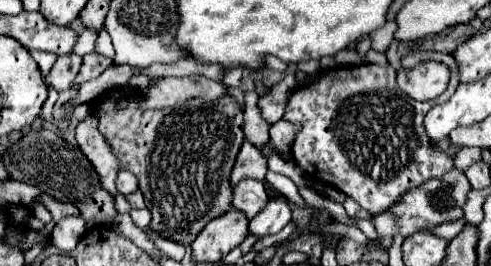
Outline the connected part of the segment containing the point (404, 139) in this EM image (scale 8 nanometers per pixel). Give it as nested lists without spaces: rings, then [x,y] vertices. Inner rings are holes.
[[[443,52],[409,54],[407,58],[401,60],[401,66],[417,66],[425,60],[443,62],[451,70],[451,80],[447,90],[441,96],[427,102],[417,102],[409,98],[405,92],[401,92],[397,86],[397,70],[393,66],[379,66],[379,64],[361,64],[353,68],[329,70],[321,74],[317,82],[297,88],[287,100],[283,120],[301,124],[301,130],[297,132],[297,138],[291,148],[293,159],[301,166],[301,170],[311,180],[321,180],[339,188],[345,196],[353,198],[361,208],[369,210],[371,214],[387,212],[411,188],[417,188],[423,182],[431,178],[439,178],[445,172],[449,172],[453,168],[453,158],[447,156],[445,152],[439,152],[437,146],[433,146],[431,140],[427,140],[423,118],[433,106],[443,104],[447,98],[455,94],[459,86],[459,76],[455,68],[455,58]]]

